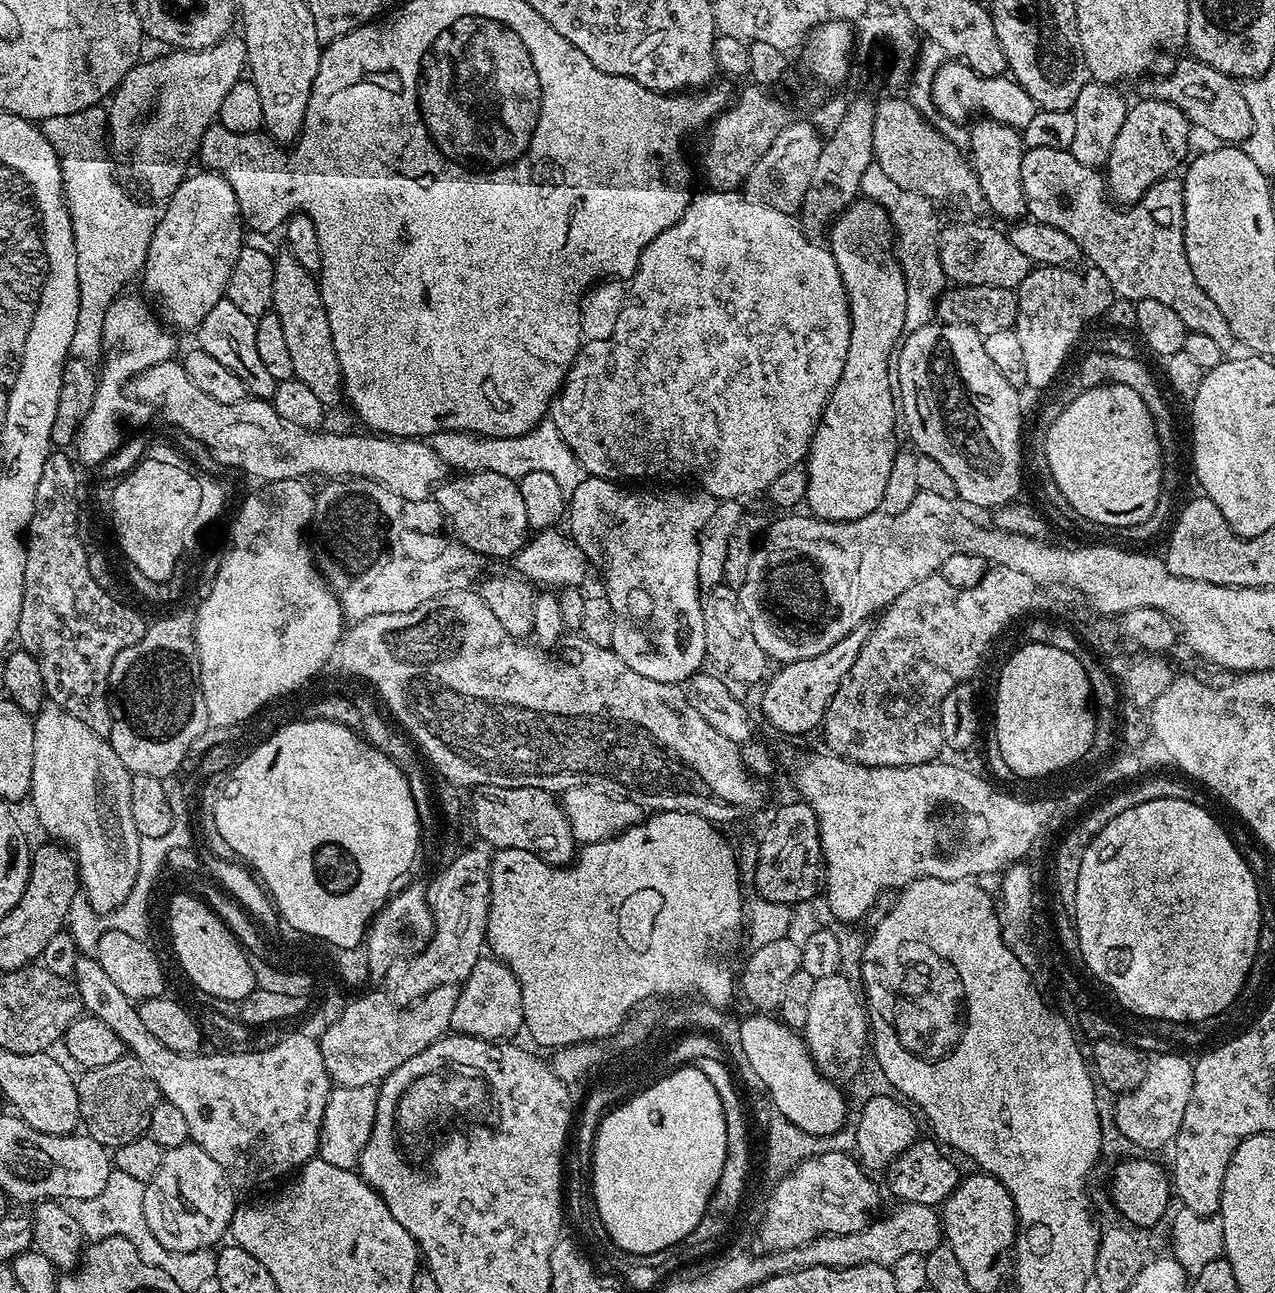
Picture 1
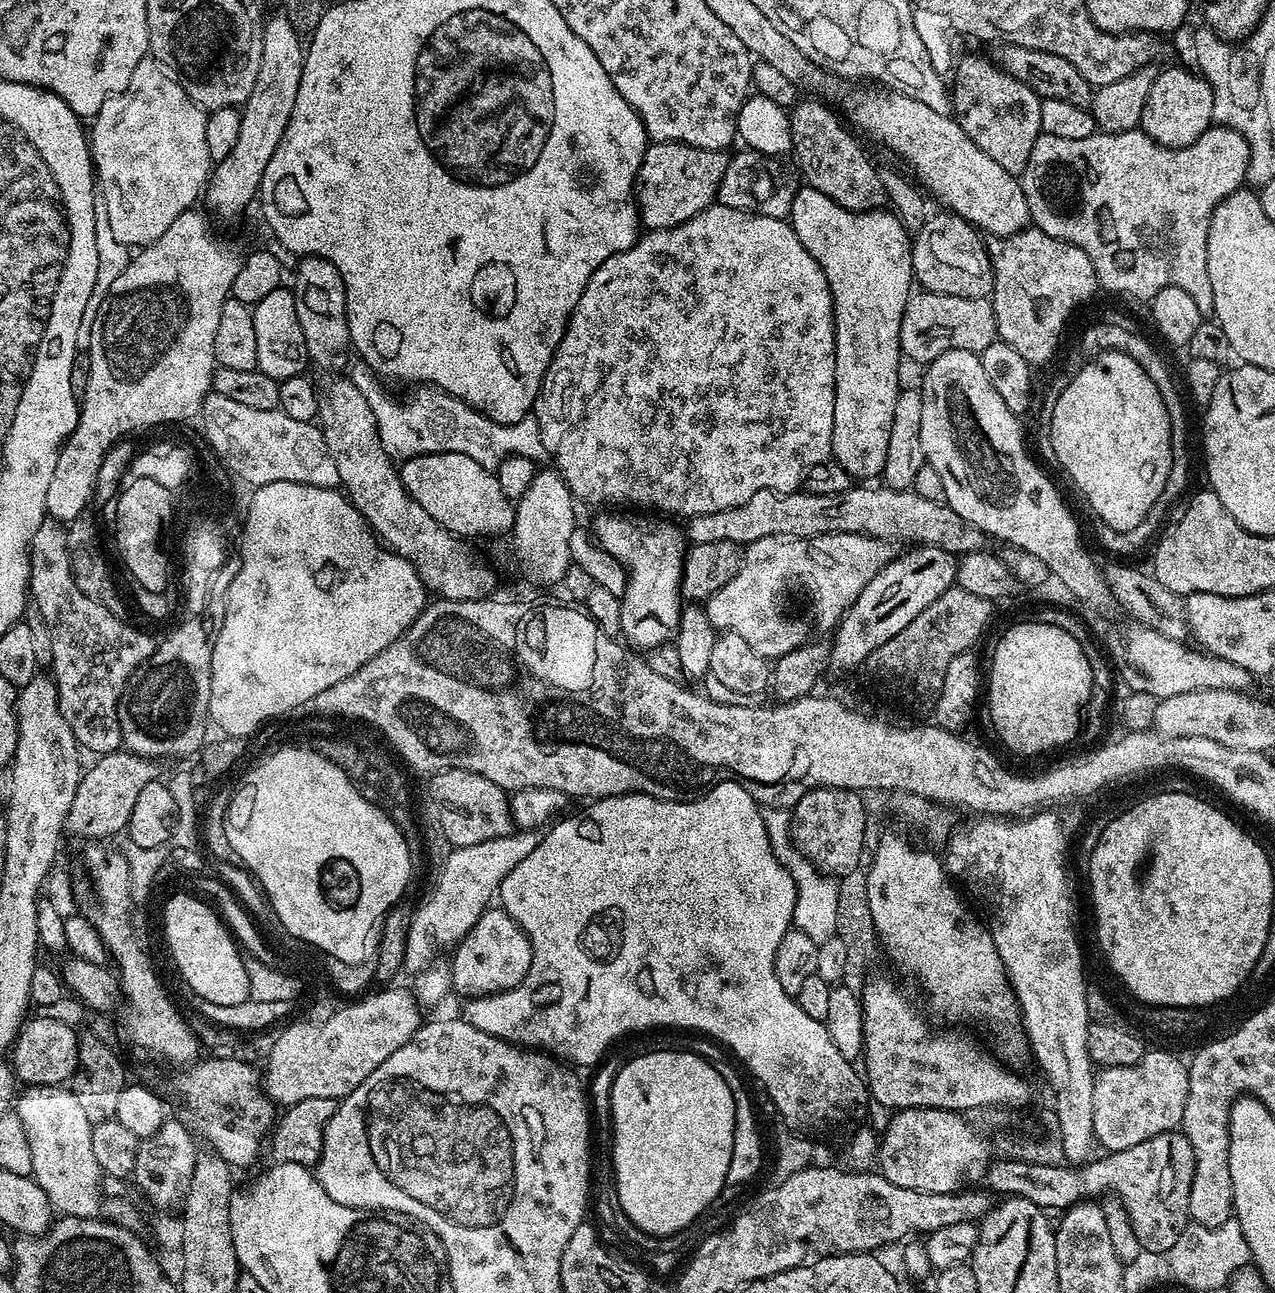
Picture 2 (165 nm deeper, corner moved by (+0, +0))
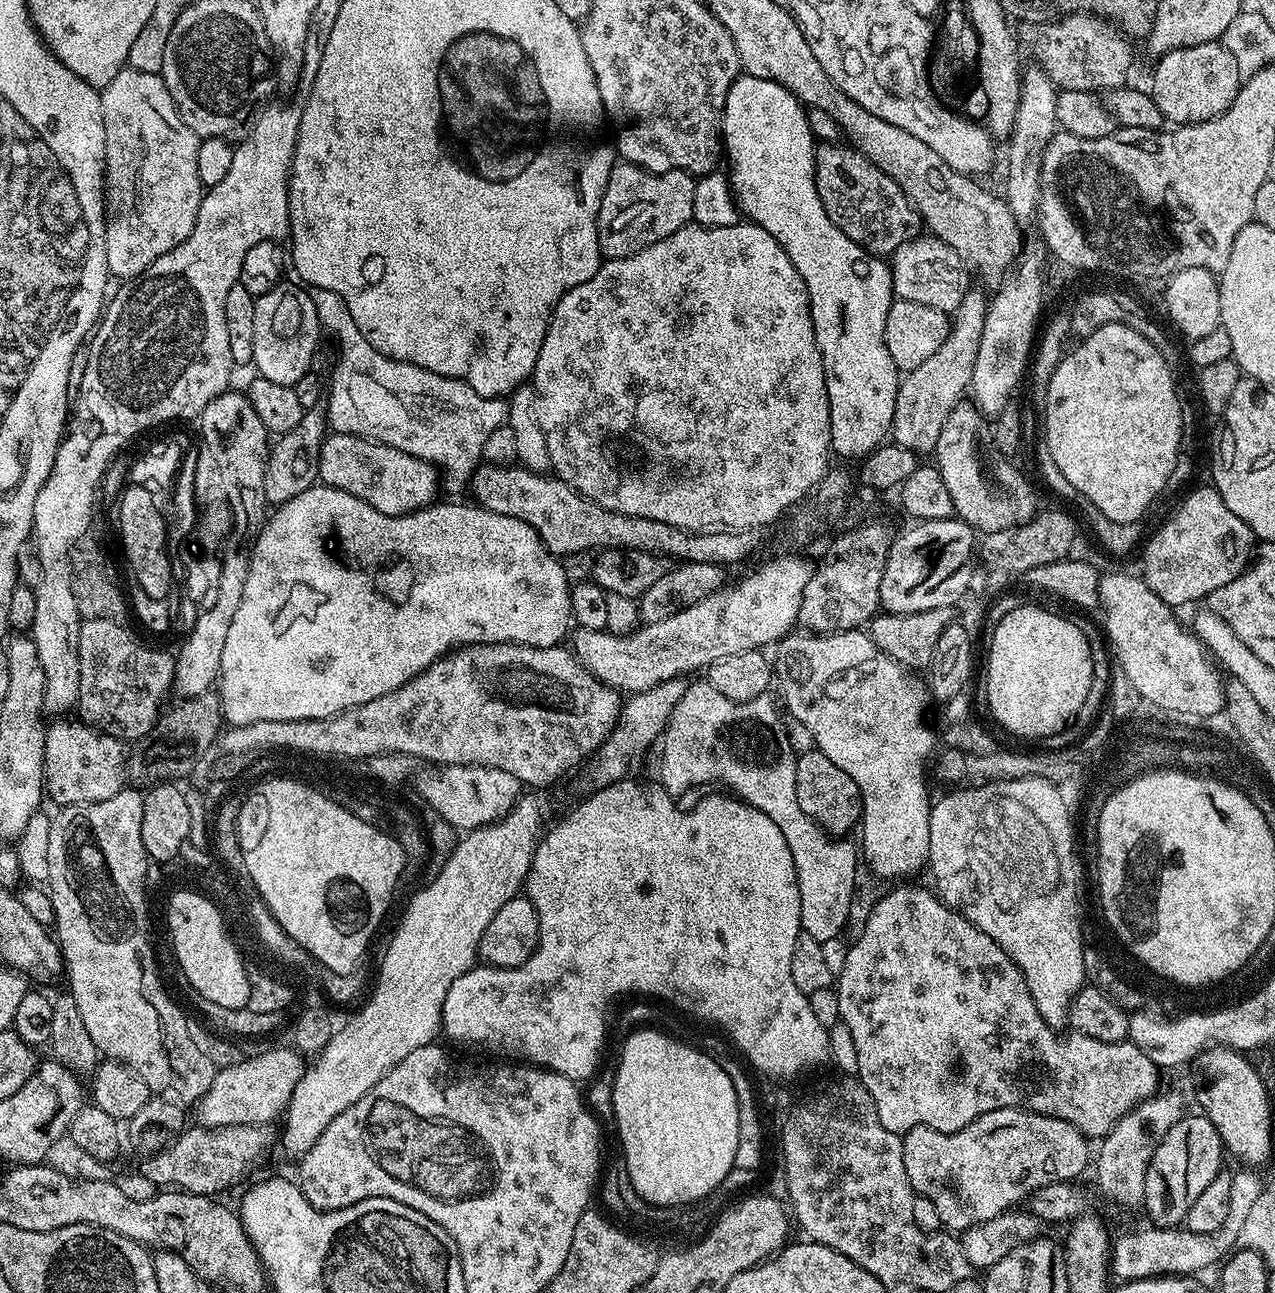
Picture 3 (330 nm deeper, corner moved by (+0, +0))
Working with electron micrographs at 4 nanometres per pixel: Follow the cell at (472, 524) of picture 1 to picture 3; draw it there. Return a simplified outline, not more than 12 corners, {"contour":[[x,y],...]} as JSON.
{"contour":[[325,435],[319,479],[391,516],[427,508],[442,476],[394,446]]}

